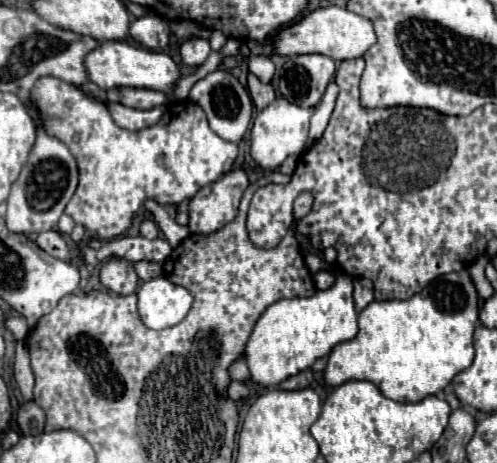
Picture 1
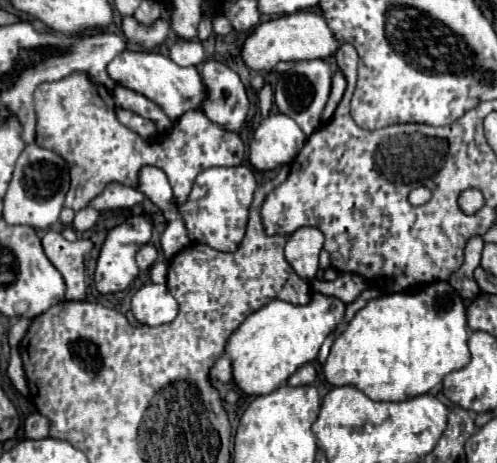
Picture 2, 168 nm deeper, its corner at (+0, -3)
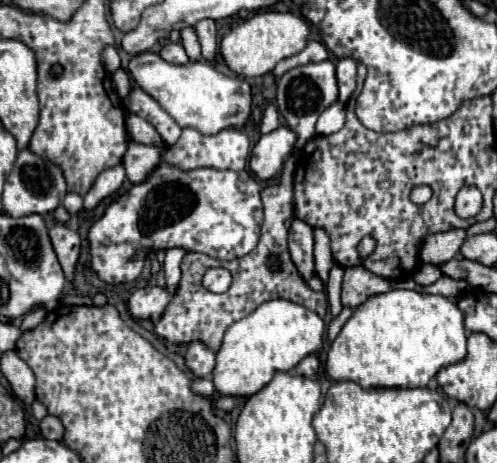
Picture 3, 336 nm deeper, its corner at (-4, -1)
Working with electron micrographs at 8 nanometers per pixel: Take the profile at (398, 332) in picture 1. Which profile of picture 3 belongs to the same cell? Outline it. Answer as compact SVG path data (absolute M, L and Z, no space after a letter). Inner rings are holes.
M390 289L354 309L330 345L326 371L334 381L354 381L364 389L426 387L440 369L462 361L466 353L464 315L452 299Z

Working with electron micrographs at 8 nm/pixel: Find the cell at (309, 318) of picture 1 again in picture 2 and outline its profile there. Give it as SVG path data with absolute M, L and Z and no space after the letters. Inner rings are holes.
M314 293L308 305L292 305L280 299L272 299L268 305L252 313L238 329L228 337L224 353L232 361L232 379L246 395L266 395L286 385L288 377L302 365L316 359L322 341L330 331L338 327L344 317L346 305L322 293Z

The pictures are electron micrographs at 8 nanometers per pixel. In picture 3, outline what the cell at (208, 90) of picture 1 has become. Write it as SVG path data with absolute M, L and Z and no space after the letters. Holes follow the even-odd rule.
M202 19L200 23L194 25L200 45L202 45L202 57L214 65L216 63L216 51L218 51L218 43L216 43L216 23L212 19Z

